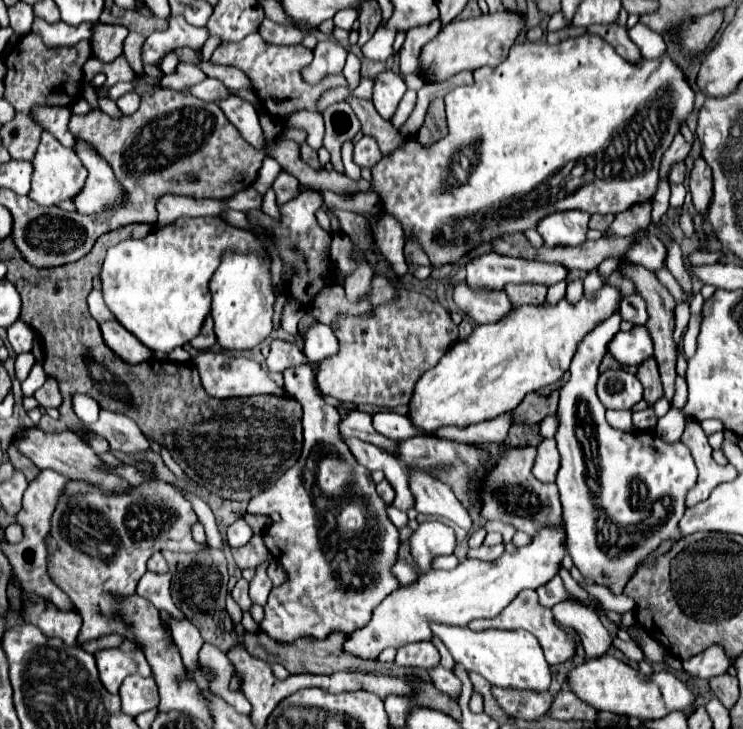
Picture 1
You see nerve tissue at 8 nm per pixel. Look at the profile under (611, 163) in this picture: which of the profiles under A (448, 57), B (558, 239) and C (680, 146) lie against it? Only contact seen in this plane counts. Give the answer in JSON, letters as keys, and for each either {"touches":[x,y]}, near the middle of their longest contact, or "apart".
{"A":{"touches":[500,62]},"B":{"touches":[562,211]},"C":{"touches":[662,156]}}

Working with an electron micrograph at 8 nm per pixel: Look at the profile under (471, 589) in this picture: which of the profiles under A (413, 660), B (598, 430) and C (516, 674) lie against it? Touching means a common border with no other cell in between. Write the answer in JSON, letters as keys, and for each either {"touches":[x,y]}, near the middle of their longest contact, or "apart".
{"A":{"touches":[413,642]},"B":{"touches":[564,540]},"C":{"touches":[443,624]}}

